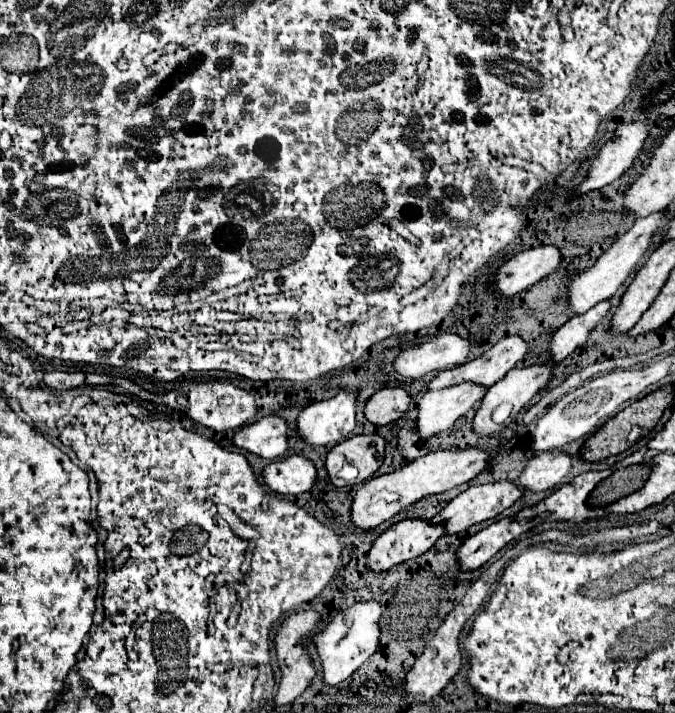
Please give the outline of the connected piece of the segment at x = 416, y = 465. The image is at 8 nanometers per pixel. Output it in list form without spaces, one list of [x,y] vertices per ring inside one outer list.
[[[457,449],[457,451],[435,451],[427,453],[413,463],[407,463],[405,467],[381,475],[381,477],[371,477],[361,483],[359,491],[353,497],[351,503],[351,523],[361,529],[361,531],[371,531],[379,527],[381,523],[393,519],[401,509],[417,503],[419,499],[433,495],[433,493],[443,493],[449,491],[451,487],[457,487],[461,483],[471,481],[477,477],[487,465],[493,455],[481,451],[481,449]]]

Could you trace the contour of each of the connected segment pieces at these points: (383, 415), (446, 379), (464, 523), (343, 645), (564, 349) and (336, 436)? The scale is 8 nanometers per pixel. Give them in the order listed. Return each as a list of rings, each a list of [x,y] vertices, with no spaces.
[[[381,389],[369,397],[365,403],[365,417],[373,425],[387,425],[403,417],[411,403],[411,397],[405,389]]]
[[[517,335],[505,337],[481,357],[467,361],[465,365],[441,371],[437,377],[431,379],[427,391],[435,391],[459,383],[475,383],[489,389],[497,381],[501,381],[505,373],[511,371],[519,359],[525,357],[525,353],[527,353],[527,343],[521,337]]]
[[[499,481],[499,483],[491,483],[491,485],[475,485],[469,487],[467,491],[459,493],[455,499],[451,499],[433,519],[431,523],[443,525],[445,527],[445,535],[457,535],[467,531],[471,525],[475,523],[483,523],[489,519],[495,519],[497,515],[501,515],[507,507],[511,507],[519,497],[523,495],[523,489],[519,489],[513,481]]]
[[[375,601],[355,603],[349,609],[337,613],[321,633],[311,637],[311,643],[317,647],[321,669],[323,669],[323,683],[325,685],[339,685],[345,681],[345,673],[355,673],[361,663],[365,663],[371,653],[379,647],[379,617],[381,617],[381,605]]]
[[[601,301],[599,305],[595,305],[587,313],[577,315],[573,319],[569,319],[565,325],[561,325],[553,333],[553,339],[547,347],[549,361],[553,361],[553,363],[563,361],[571,351],[575,351],[583,341],[587,341],[587,335],[605,317],[607,311],[609,311],[609,301]]]
[[[339,391],[333,399],[305,407],[297,417],[297,435],[309,445],[335,445],[355,429],[357,397]]]

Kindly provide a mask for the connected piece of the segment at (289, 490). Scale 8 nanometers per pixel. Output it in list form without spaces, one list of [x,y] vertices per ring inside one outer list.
[[[301,455],[277,459],[263,467],[265,485],[279,495],[301,495],[315,483],[315,465]]]

